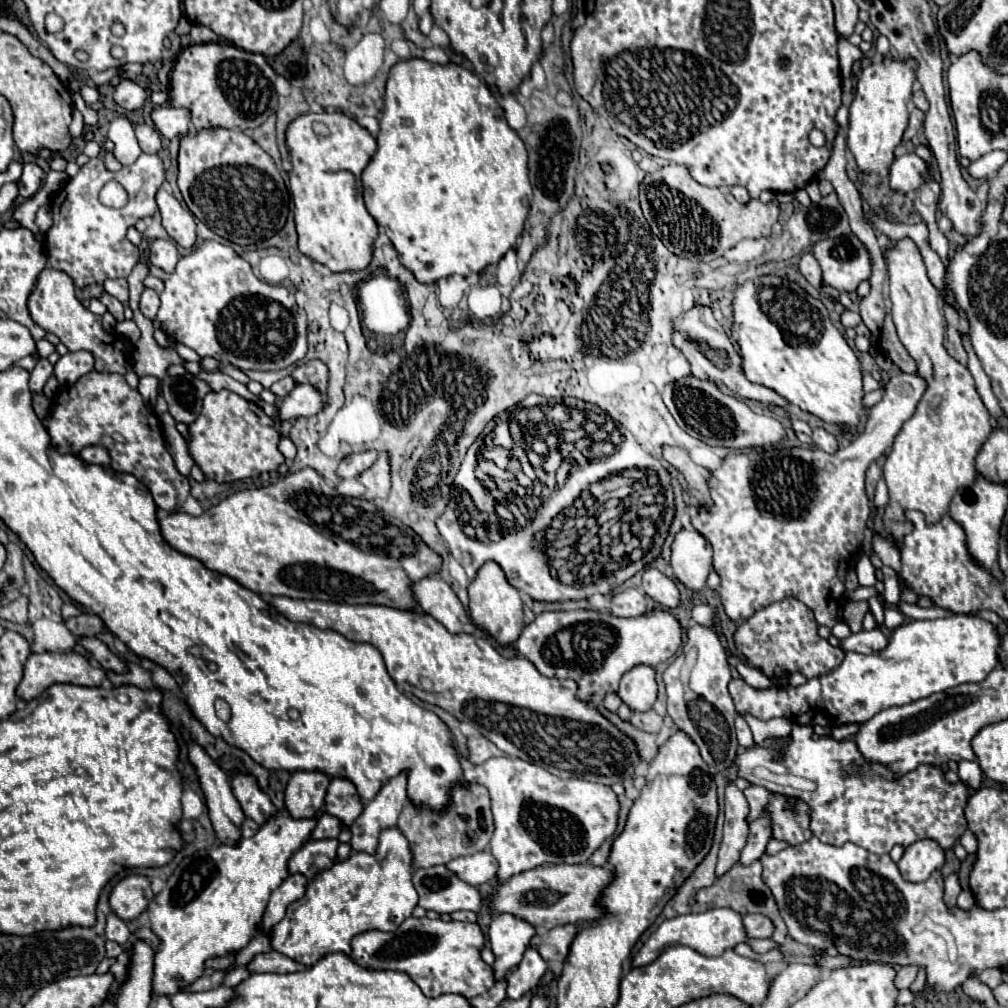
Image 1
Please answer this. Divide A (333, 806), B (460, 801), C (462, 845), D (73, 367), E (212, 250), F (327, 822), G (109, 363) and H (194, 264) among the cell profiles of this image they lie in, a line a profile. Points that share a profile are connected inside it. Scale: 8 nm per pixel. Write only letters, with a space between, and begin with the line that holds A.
A
B C
D
E H
F
G

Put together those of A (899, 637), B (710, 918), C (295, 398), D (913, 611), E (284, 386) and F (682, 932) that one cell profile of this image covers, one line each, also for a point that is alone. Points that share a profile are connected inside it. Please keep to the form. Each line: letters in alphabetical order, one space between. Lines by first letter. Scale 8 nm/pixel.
A
B F
C
D
E

